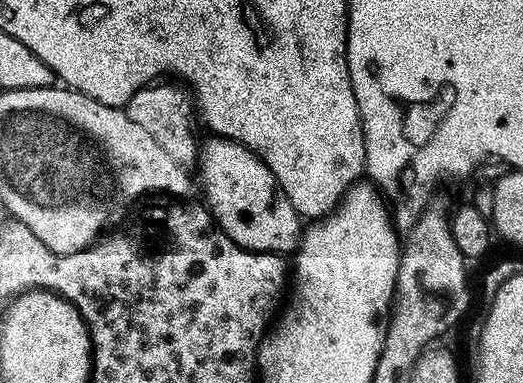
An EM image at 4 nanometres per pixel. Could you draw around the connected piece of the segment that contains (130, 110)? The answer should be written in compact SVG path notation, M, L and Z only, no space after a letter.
M157 81L137 90L123 110L135 125L140 125L180 167L189 169L196 164L199 155L199 141L195 139L193 115L195 119L195 101L192 92L173 81Z

